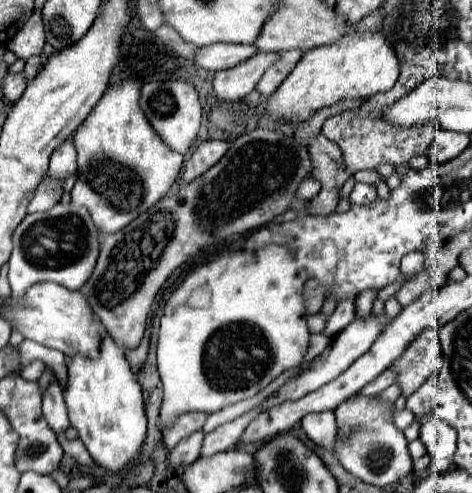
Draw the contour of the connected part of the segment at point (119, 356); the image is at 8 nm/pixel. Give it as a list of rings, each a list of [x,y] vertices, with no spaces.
[[[102,334],[100,350],[96,358],[74,354],[66,358],[68,364],[68,388],[64,402],[68,408],[70,424],[78,430],[78,438],[88,448],[94,462],[110,472],[118,472],[124,466],[138,460],[138,450],[146,438],[146,416],[142,388],[134,380],[124,350],[116,346],[112,336]]]

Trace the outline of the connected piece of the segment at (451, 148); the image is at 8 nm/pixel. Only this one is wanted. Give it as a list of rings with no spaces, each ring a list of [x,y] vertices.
[[[438,130],[436,138],[428,150],[432,162],[448,162],[456,158],[456,132]]]

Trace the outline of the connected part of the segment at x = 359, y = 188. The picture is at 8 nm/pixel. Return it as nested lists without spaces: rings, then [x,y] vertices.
[[[356,182],[352,194],[350,194],[350,202],[352,204],[370,204],[376,198],[376,188],[372,184],[364,184],[364,182]]]

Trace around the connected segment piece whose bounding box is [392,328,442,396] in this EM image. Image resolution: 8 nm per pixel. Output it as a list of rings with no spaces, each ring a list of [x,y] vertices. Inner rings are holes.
[[[426,328],[392,366],[398,374],[396,382],[400,384],[402,394],[410,396],[422,386],[422,382],[426,382],[426,378],[442,368],[442,346],[438,330]]]

